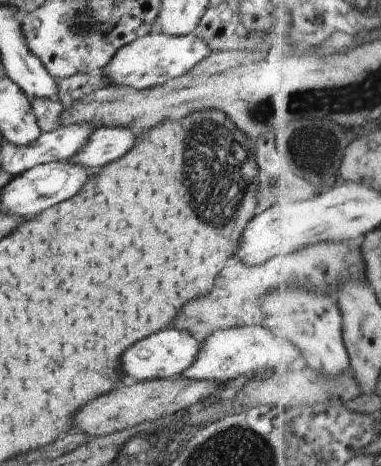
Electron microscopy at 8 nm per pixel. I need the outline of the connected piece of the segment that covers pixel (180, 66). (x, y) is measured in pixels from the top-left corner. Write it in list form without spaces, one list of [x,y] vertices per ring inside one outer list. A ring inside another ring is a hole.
[[[149,33],[139,36],[133,43],[120,47],[102,69],[102,75],[109,81],[107,86],[125,86],[136,90],[152,88],[170,79],[189,73],[194,65],[209,56],[211,49],[195,33],[186,36]]]

